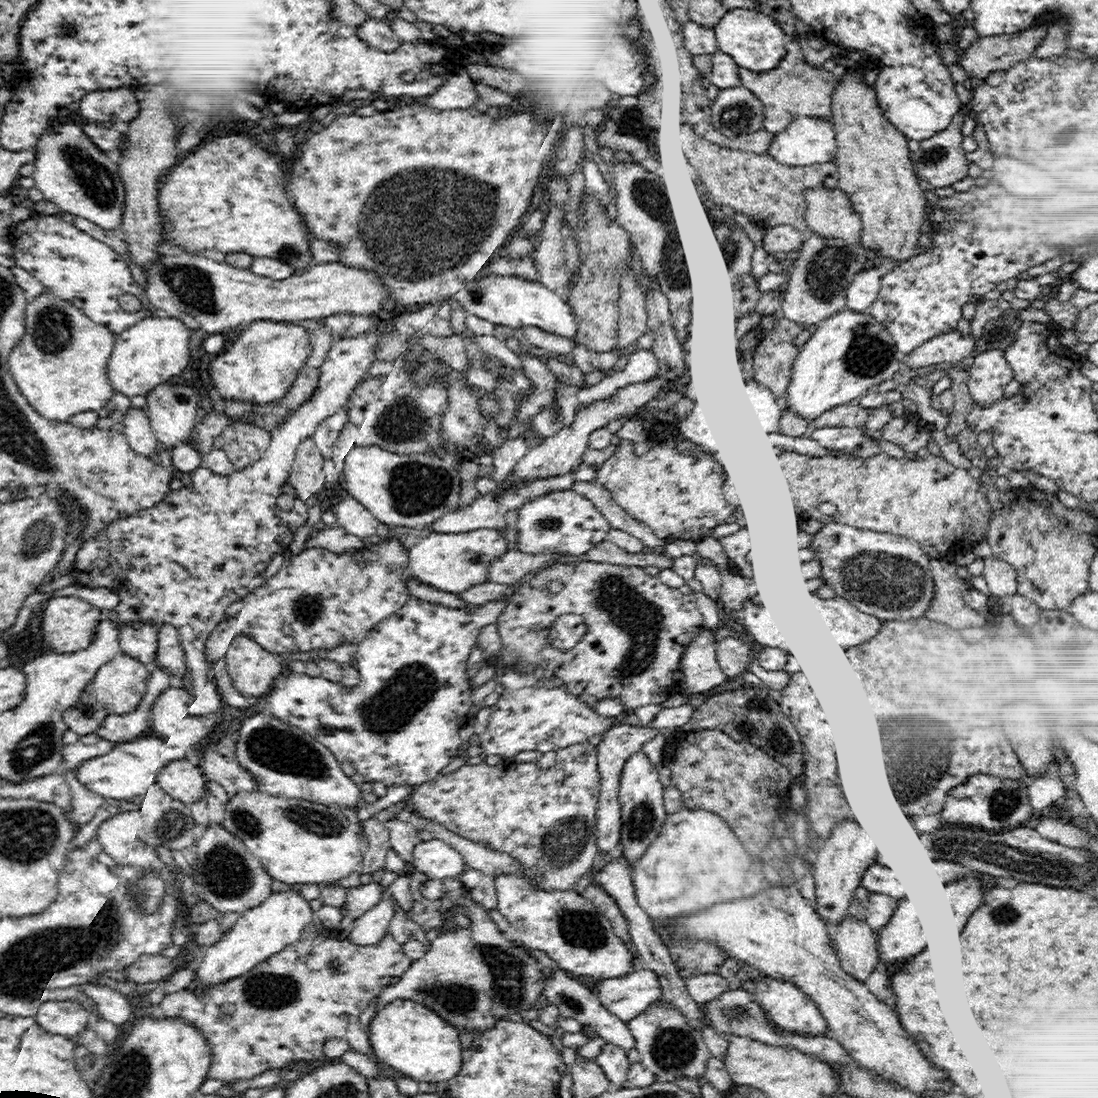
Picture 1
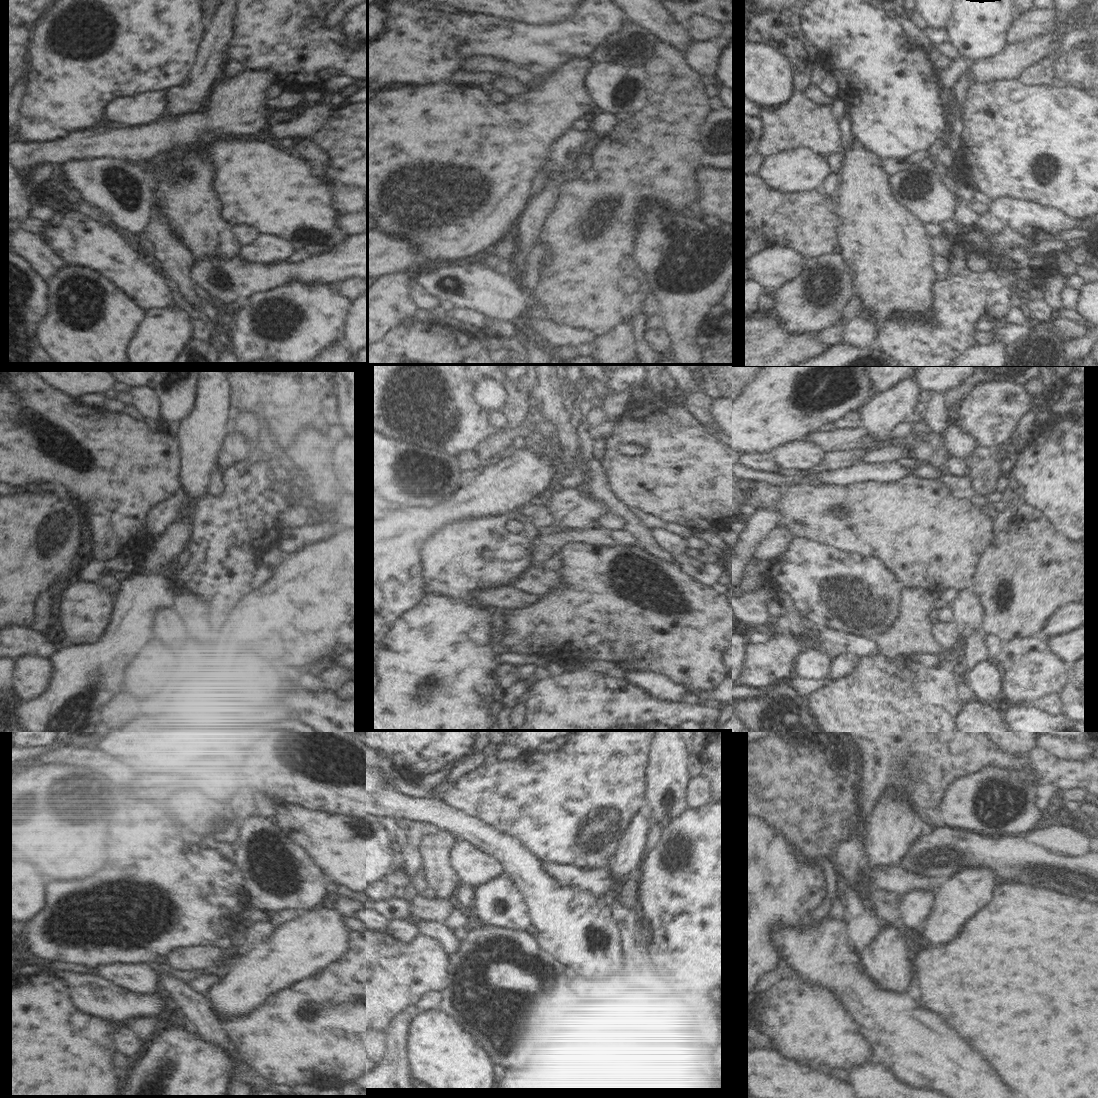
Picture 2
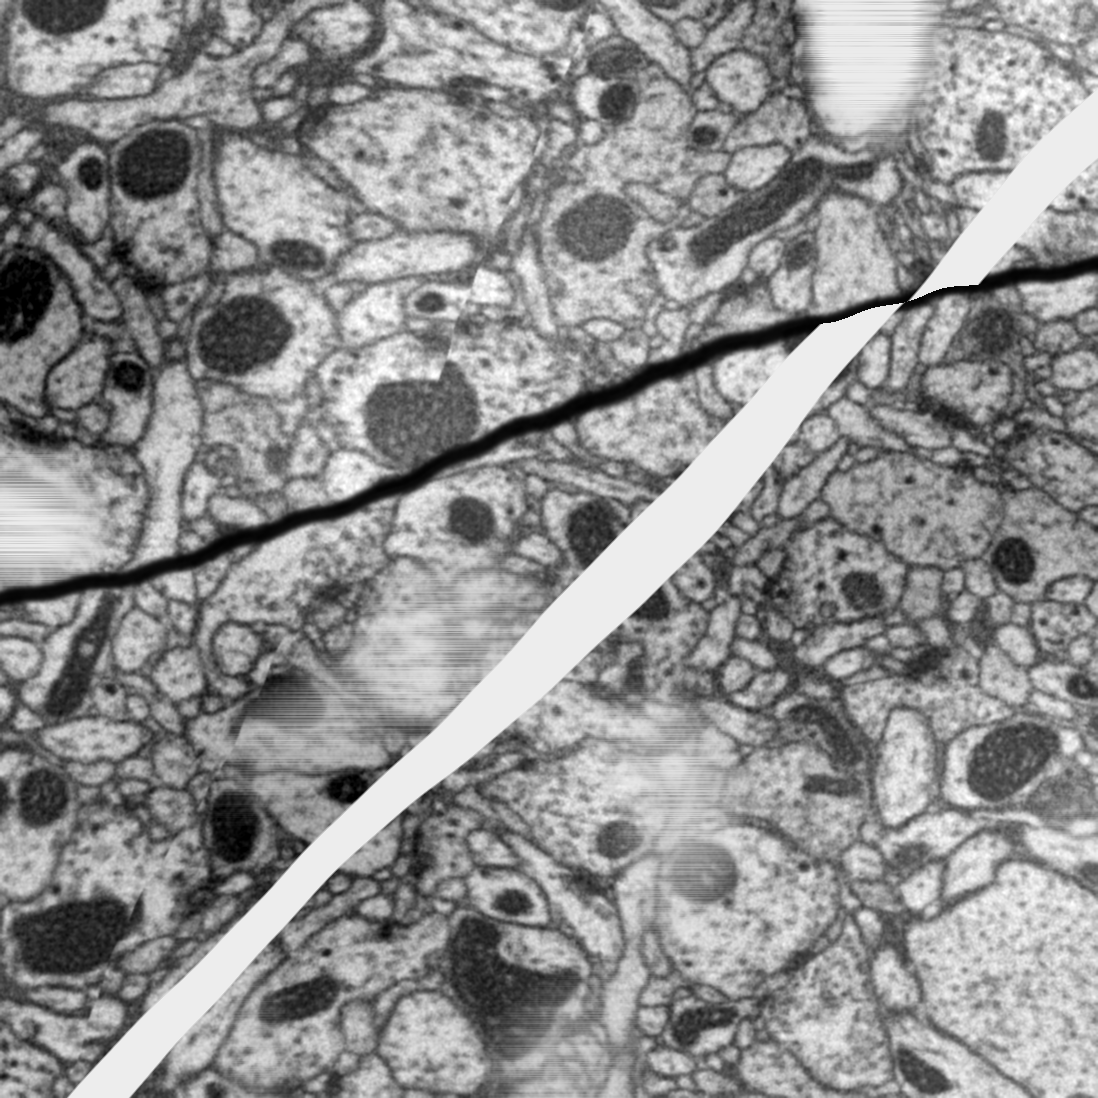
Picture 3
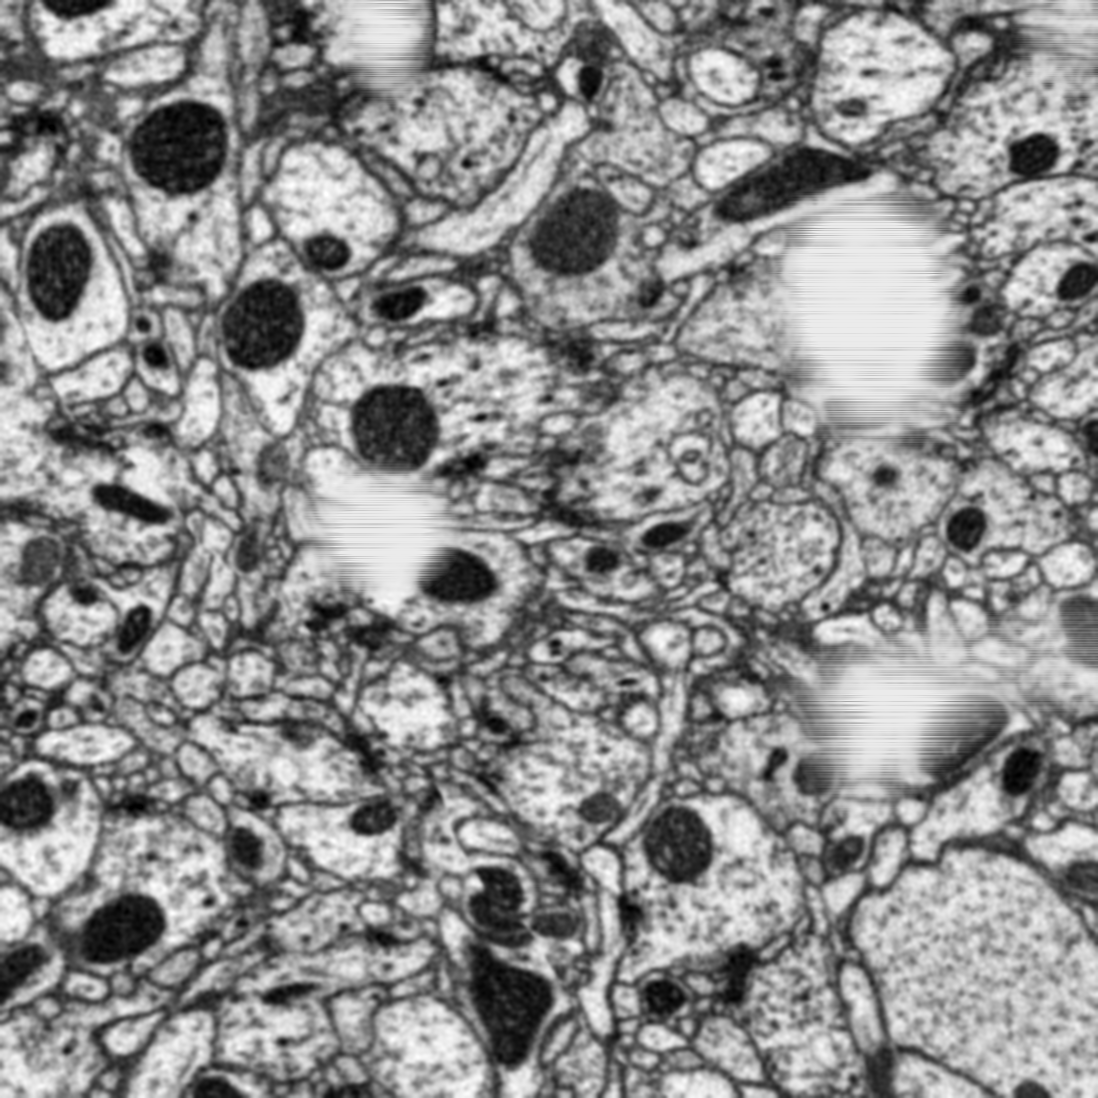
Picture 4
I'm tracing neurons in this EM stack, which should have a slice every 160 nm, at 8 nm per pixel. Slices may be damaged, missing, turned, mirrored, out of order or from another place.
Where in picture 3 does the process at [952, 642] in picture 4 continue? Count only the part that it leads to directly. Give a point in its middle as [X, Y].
[1008, 681]

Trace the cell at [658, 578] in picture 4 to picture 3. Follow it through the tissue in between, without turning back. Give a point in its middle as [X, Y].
[693, 579]

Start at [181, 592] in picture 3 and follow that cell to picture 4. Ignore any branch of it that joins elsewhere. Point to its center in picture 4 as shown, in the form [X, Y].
[217, 536]

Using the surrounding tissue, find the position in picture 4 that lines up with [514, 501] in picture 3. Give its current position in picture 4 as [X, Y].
[503, 552]

